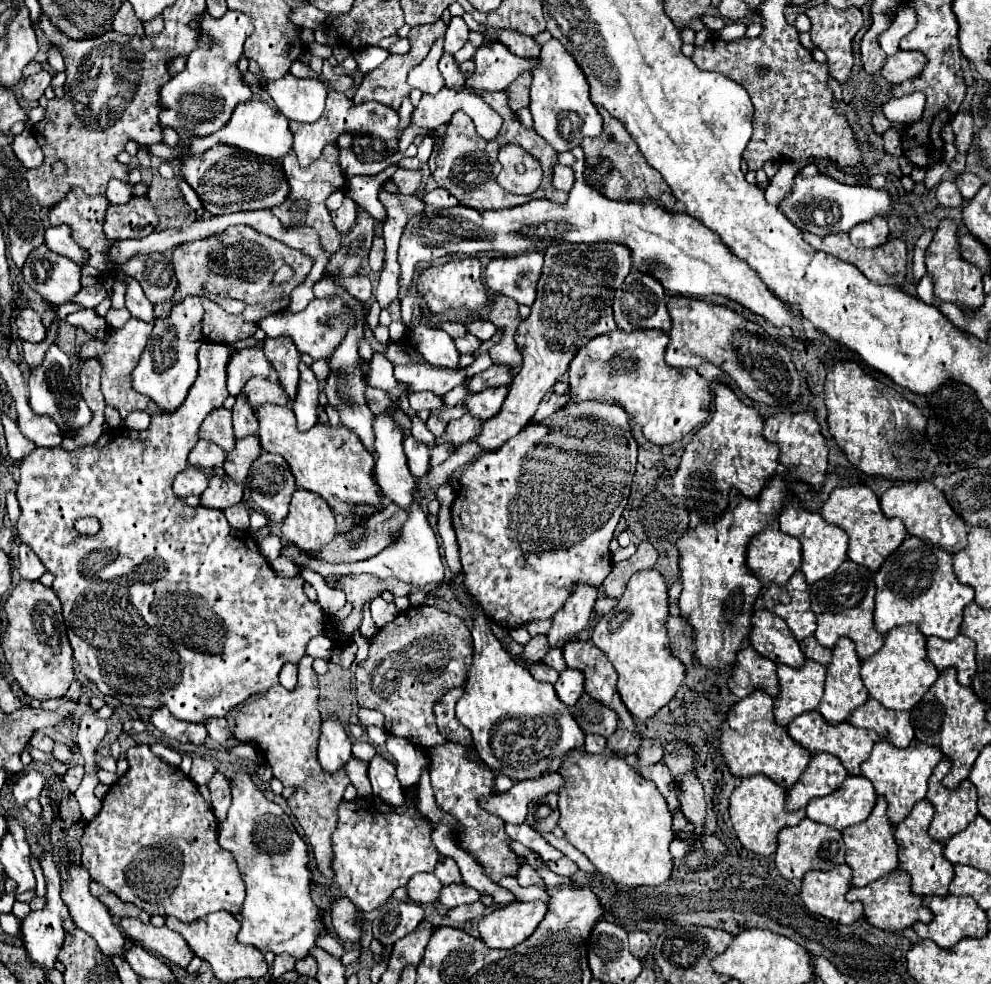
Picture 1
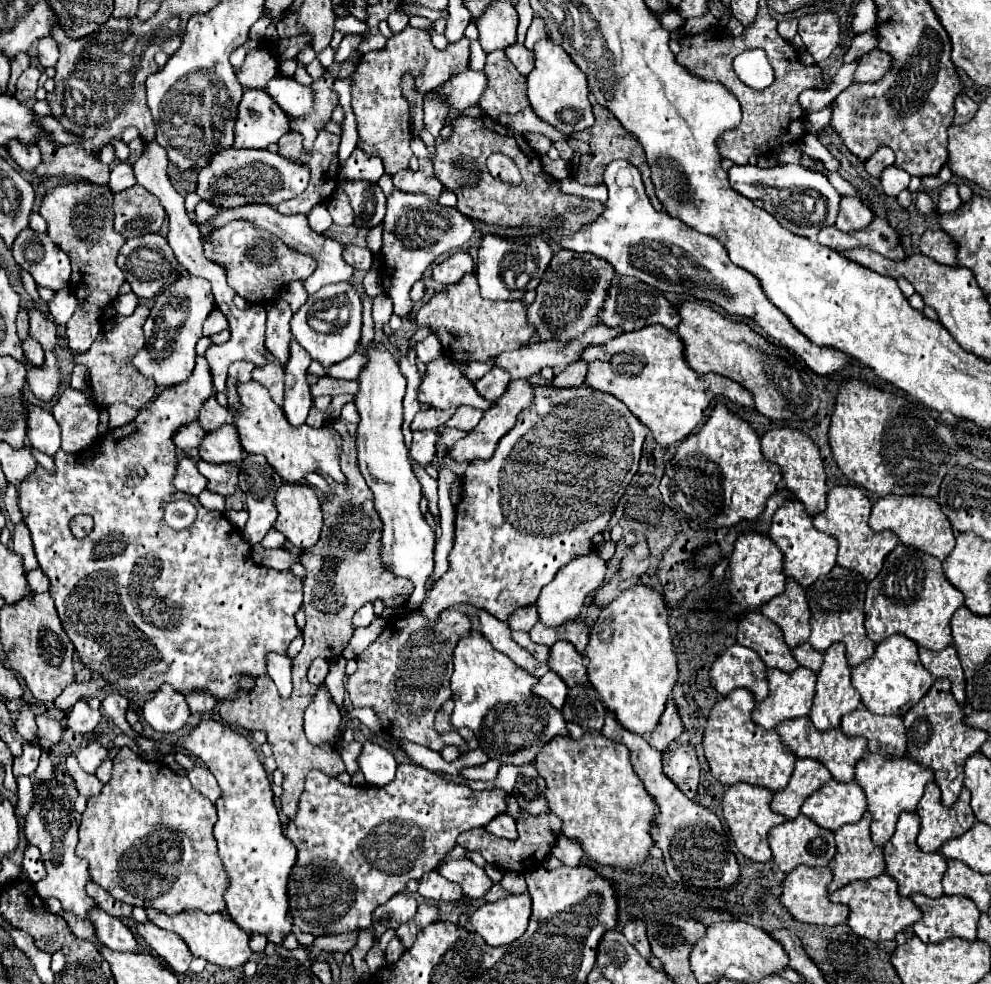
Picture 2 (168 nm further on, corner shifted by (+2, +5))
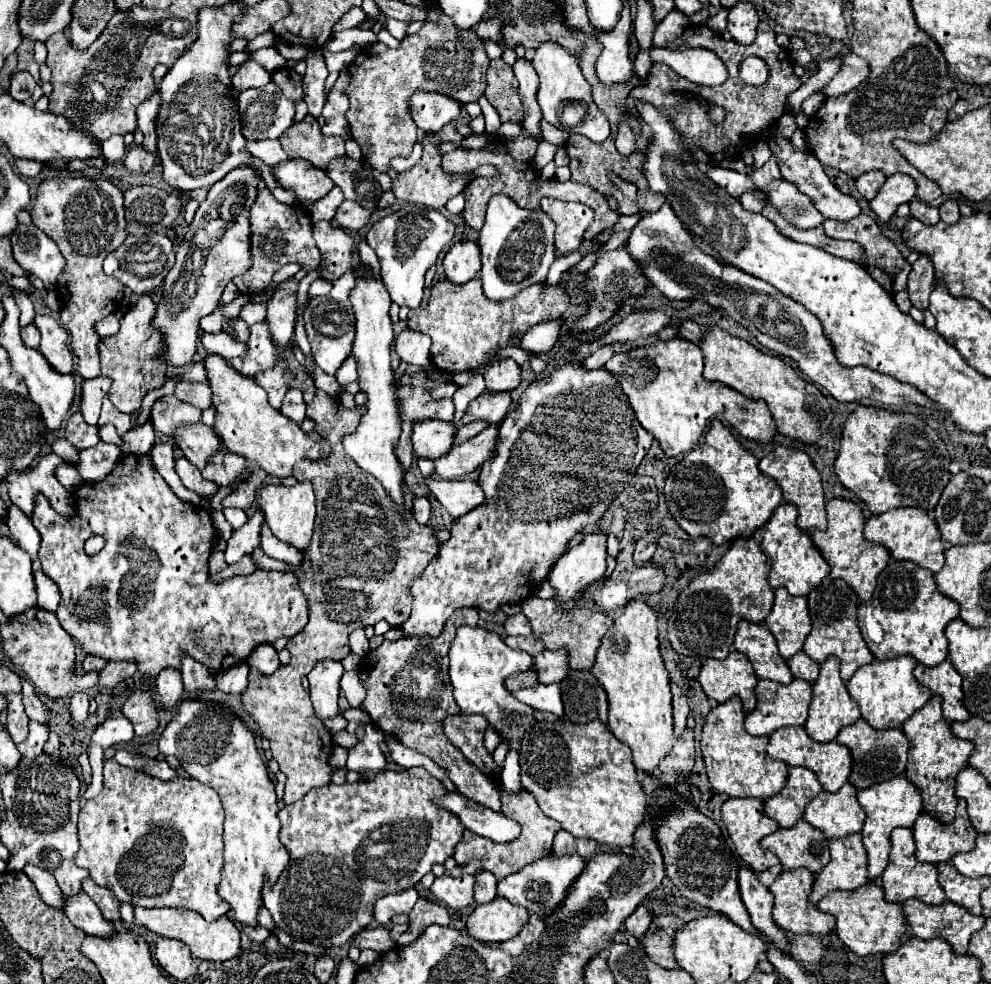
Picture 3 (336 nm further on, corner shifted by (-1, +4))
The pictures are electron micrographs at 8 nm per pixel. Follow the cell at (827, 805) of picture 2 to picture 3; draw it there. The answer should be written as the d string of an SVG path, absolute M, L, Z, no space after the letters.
M845 783L837 793L821 791L805 807L803 819L821 829L827 839L833 839L861 831L865 809L857 801L857 789L851 783Z

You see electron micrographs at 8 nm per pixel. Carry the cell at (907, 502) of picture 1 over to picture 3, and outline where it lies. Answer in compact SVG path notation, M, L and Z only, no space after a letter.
M897 507L893 511L873 515L865 523L865 539L879 543L879 545L885 545L889 549L891 557L903 559L903 561L913 561L921 567L931 569L933 573L937 573L945 563L945 555L943 555L945 547L941 541L939 527L937 527L935 519L919 507Z

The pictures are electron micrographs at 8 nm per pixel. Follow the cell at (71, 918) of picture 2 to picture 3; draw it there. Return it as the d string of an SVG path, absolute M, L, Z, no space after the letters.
M27 865L27 867L25 867L25 873L27 873L29 877L33 877L33 883L35 883L35 887L39 889L41 897L43 897L51 907L63 911L65 899L63 899L63 893L61 893L57 881L53 879L53 875L47 873L47 871L43 871L43 869L39 869L39 867L35 867L35 865Z

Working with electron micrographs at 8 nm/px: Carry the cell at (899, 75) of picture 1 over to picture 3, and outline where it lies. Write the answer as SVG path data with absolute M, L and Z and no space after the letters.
M847 53L845 59L843 59L841 71L821 91L827 97L837 97L841 93L849 93L849 91L853 91L855 87L859 87L869 77L869 71L871 69L869 69L869 63L865 59L861 59L855 53Z

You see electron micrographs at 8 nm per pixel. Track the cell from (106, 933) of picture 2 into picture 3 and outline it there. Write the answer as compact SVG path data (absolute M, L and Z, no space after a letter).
M83 891L81 895L77 895L77 899L65 899L63 913L75 927L83 929L87 935L99 935L103 939L111 939L117 933L117 927L101 915L93 899L89 899L89 895L85 895Z

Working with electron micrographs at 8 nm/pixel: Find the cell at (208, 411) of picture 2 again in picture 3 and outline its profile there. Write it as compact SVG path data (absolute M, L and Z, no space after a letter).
M181 381L175 387L175 397L191 403L193 407L205 411L211 407L211 387L207 383L193 383L193 381Z

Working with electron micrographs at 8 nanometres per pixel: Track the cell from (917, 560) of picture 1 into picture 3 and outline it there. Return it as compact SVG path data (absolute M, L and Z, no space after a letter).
M891 559L877 579L877 587L869 603L859 605L859 627L865 643L877 659L911 655L927 667L935 667L947 659L945 627L959 615L953 599L937 591L933 571L913 561Z

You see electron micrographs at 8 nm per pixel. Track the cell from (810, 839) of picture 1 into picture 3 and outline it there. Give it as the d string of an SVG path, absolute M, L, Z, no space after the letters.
M805 819L761 839L761 847L773 851L783 869L807 867L811 873L819 873L829 863L829 839Z

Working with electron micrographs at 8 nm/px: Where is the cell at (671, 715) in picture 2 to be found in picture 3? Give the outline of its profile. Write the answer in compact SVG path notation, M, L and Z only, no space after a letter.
M671 683L671 693L673 693L673 719L675 719L673 731L675 731L675 737L679 737L681 731L687 729L689 705L687 705L687 697L683 695L683 691L675 683Z

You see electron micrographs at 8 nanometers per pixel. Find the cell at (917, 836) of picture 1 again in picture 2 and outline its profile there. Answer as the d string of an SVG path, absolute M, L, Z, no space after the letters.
M906 812L896 822L894 836L884 846L884 858L886 858L886 874L892 876L898 882L898 894L912 896L916 892L928 896L928 898L940 898L944 894L942 890L942 876L946 872L946 860L940 854L924 854L916 846L916 836L920 828L920 818L916 812Z

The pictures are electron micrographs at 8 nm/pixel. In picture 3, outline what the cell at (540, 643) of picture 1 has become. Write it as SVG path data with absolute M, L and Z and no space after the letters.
M535 595L531 599L527 599L525 603L521 603L521 611L527 615L527 619L533 627L533 633L543 641L543 645L547 649L559 649L559 647L569 649L571 669L591 669L593 667L595 653L597 653L597 647L601 643L601 637L613 625L613 619L609 615L601 613L601 611L577 607L575 615L573 615L573 611L563 609L553 599L541 599L541 597L535 597Z

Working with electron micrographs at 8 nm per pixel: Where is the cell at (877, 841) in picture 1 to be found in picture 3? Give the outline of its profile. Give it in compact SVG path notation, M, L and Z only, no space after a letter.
M861 831L843 839L831 839L831 861L815 877L811 901L819 903L827 893L837 889L857 889L869 883L867 851L861 841Z

